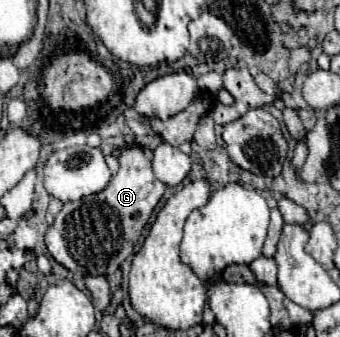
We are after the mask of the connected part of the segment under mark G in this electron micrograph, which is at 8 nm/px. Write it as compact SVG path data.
M124 148L118 160L120 170L112 176L110 184L98 194L66 202L46 232L48 252L58 264L74 274L112 276L120 270L122 262L134 252L144 224L166 190L166 186L152 174L150 158L142 148Z

